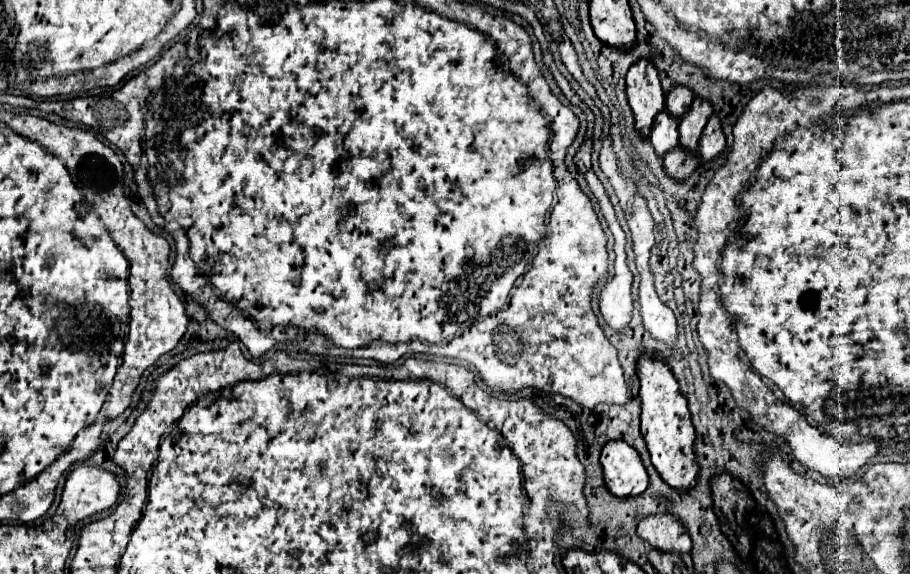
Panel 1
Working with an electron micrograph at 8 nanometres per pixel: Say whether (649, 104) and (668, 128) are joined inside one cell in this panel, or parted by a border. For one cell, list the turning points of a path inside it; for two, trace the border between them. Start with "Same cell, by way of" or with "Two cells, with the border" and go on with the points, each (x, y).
Two cells, with the border (648, 138), (653, 123), (655, 122), (656, 116), (660, 112), (663, 112), (665, 109)

